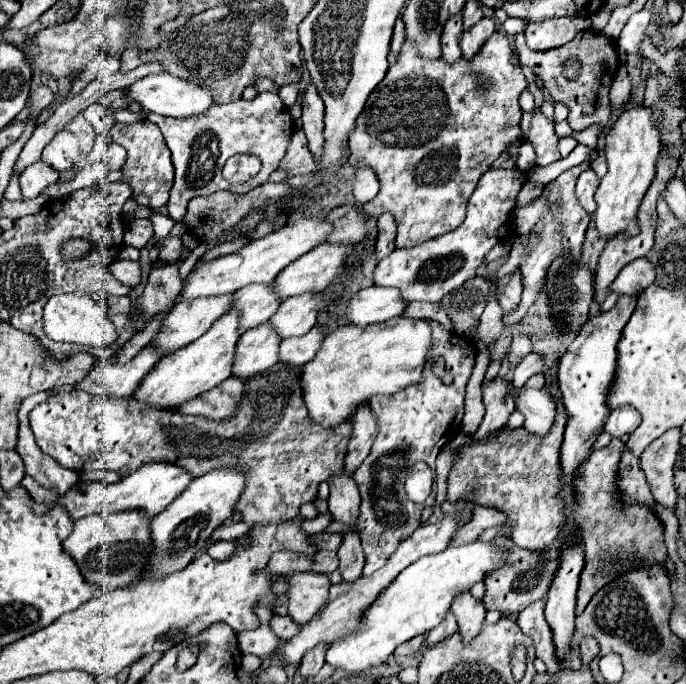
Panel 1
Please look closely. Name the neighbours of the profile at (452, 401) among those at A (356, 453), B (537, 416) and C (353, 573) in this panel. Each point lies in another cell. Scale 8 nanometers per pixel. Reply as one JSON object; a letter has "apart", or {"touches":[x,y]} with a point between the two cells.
{"A":{"touches":[374,438]},"B":"apart","C":{"touches":[362,550]}}

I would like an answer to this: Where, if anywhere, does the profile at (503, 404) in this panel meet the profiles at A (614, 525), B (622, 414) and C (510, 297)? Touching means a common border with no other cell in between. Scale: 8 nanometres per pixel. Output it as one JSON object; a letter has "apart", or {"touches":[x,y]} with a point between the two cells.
{"A":"apart","B":"apart","C":"apart"}

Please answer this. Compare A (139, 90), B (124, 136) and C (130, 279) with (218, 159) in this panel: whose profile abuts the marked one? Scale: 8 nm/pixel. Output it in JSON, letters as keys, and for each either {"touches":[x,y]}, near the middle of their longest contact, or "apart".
{"A":{"touches":[180,117]},"B":{"touches":[170,153]},"C":"apart"}

